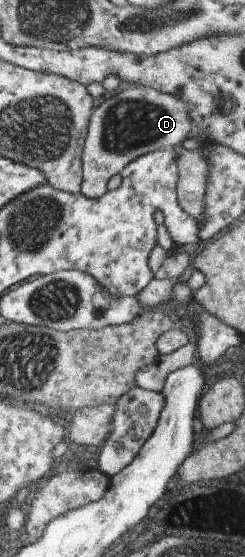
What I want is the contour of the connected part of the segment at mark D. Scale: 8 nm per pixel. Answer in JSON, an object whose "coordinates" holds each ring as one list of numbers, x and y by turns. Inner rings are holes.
{"coordinates":[[143,85,127,87,117,92,119,93,97,105,89,117,87,137,81,153,80,184,81,195,89,199,101,198,109,179,121,174,121,171,137,157,180,145,183,139,198,133,191,117,187,115,185,103,179,97]]}

